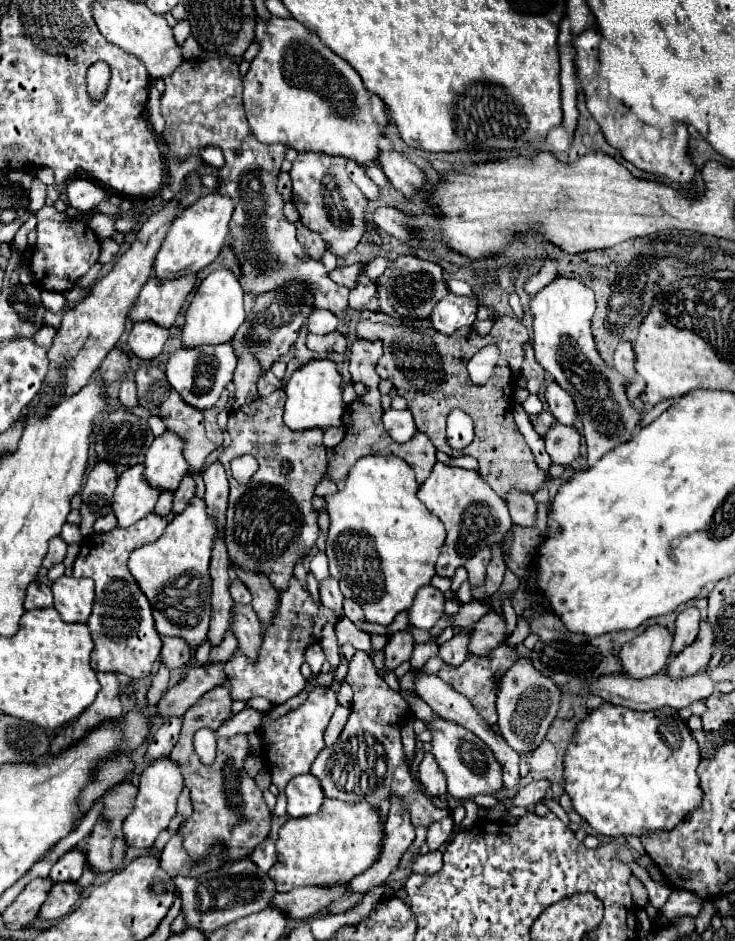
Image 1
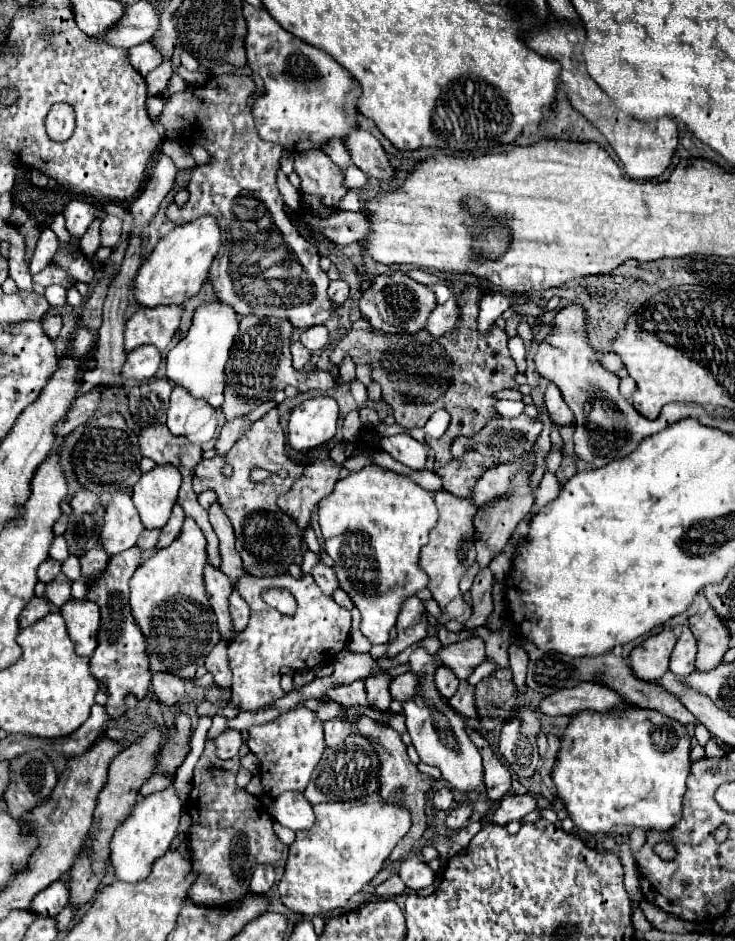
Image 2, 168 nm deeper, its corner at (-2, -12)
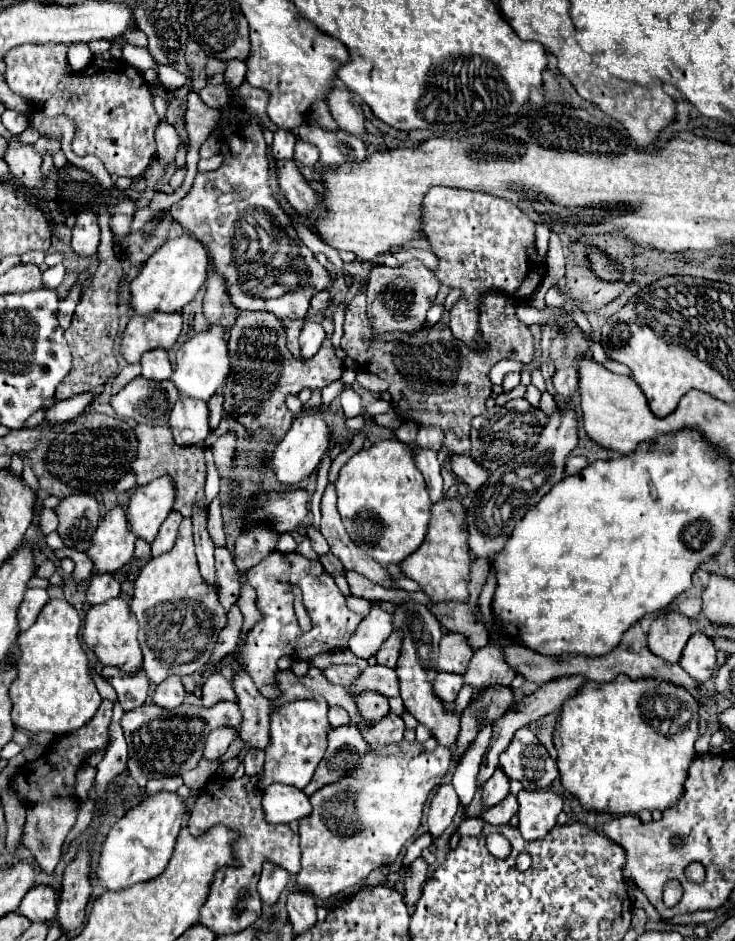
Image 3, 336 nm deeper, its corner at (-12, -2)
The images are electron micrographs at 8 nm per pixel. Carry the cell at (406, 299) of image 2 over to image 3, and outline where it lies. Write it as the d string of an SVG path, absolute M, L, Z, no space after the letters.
M405 262L395 268L373 266L365 286L365 294L367 294L369 326L373 328L375 336L381 336L393 330L415 332L423 328L425 314L433 306L437 290L439 290L439 280L421 262Z

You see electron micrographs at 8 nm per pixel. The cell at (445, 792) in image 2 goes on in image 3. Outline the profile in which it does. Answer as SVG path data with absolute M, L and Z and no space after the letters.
M445 782L437 788L433 800L431 800L431 806L429 806L429 814L427 814L427 820L429 820L429 832L437 838L443 834L443 830L453 822L455 814L457 814L457 808L459 808L459 800L457 800L457 794L455 794L455 788L451 786L451 782Z

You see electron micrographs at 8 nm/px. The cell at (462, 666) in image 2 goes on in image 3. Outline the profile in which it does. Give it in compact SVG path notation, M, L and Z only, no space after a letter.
M445 634L439 642L439 658L435 664L437 672L453 672L463 674L469 666L469 660L473 656L471 646L465 642L459 634Z

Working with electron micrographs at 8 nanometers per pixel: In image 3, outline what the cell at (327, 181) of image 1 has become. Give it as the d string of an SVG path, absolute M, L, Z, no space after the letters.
M297 140L295 142L295 160L305 166L315 166L319 162L319 150L315 150L315 146L311 146L309 142Z

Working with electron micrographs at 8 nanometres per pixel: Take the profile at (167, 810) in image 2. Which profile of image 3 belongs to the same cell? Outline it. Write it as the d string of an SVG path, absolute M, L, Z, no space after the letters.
M159 792L155 796L147 796L139 806L131 808L123 818L115 822L107 834L107 840L103 842L97 866L99 884L107 890L123 890L163 874L175 850L181 818L183 804L175 792Z

